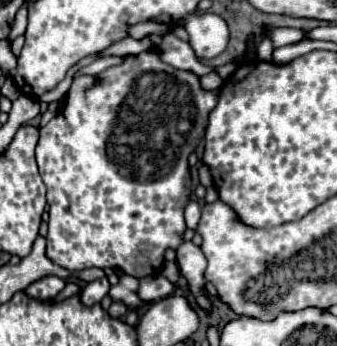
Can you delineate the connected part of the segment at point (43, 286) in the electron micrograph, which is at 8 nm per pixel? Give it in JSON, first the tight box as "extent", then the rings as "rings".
{"extent":[24,276,66,300],"rings":[[[44,276],[44,278],[36,280],[34,284],[30,284],[24,292],[36,300],[52,300],[64,288],[64,284],[66,282],[58,276]]]}

